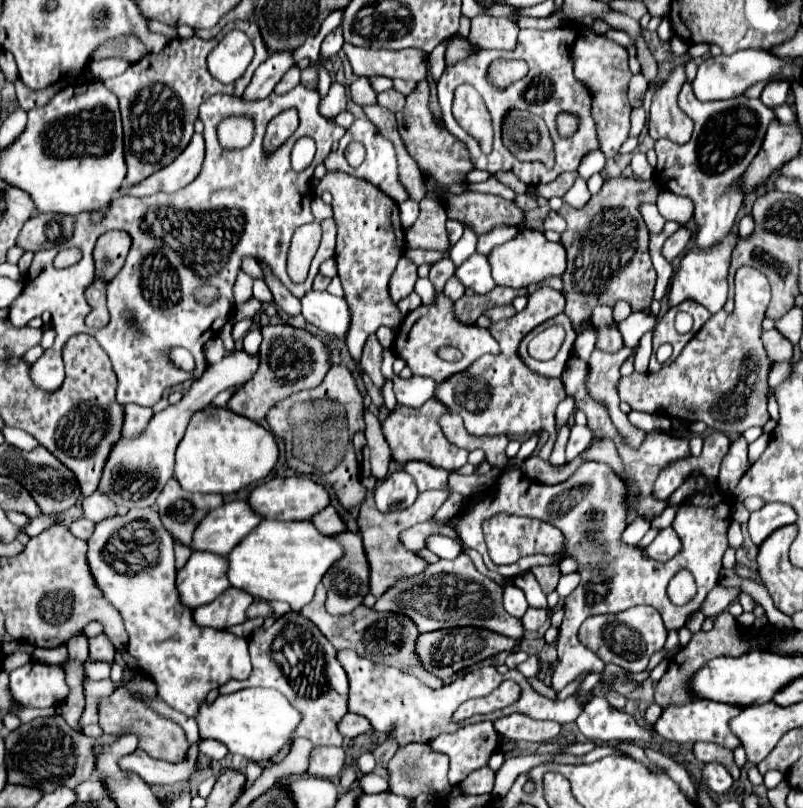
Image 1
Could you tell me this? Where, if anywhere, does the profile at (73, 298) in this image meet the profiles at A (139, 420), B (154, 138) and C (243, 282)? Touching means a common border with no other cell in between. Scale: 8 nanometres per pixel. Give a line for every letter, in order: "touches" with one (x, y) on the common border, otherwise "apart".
A: touches (137, 404)
B: touches (213, 95)
C: touches (233, 288)

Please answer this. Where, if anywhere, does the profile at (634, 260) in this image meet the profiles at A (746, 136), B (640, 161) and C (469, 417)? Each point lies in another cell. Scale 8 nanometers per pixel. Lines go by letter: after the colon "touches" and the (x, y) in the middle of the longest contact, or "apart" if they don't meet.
A: touches (655, 184)
B: touches (641, 180)
C: touches (564, 301)

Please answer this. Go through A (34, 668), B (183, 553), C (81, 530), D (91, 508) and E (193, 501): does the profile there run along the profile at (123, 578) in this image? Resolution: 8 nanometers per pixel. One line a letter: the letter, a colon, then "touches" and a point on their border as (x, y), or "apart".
A: apart
B: touches (174, 557)
C: touches (92, 532)
D: touches (106, 518)
E: touches (163, 525)

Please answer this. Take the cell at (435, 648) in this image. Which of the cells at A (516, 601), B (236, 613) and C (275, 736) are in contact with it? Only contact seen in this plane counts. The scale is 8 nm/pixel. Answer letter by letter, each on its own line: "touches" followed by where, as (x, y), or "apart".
A: apart
B: apart
C: apart

